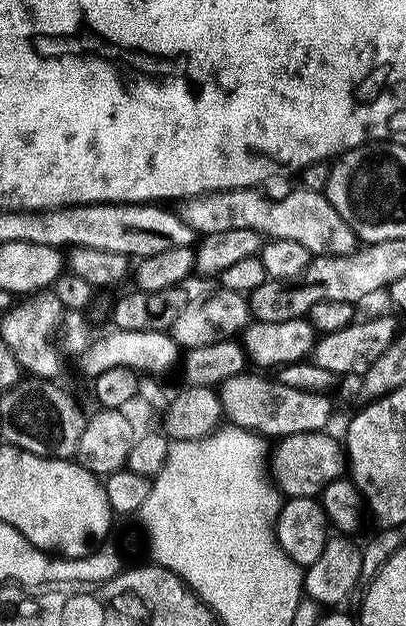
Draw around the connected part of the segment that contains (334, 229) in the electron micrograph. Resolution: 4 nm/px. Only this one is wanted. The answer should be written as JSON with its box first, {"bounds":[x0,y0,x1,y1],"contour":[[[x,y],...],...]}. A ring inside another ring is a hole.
{"bounds":[181,187,356,257],"contour":[[[296,187],[280,201],[270,201],[259,193],[262,192],[258,188],[226,189],[221,193],[205,193],[201,197],[184,200],[181,215],[201,235],[256,229],[261,235],[271,239],[277,237],[293,239],[293,243],[301,243],[301,247],[305,247],[317,257],[347,257],[356,252],[355,232],[349,227],[349,223],[345,223],[345,219],[341,219],[341,215],[337,215],[337,211],[323,193]]]}

